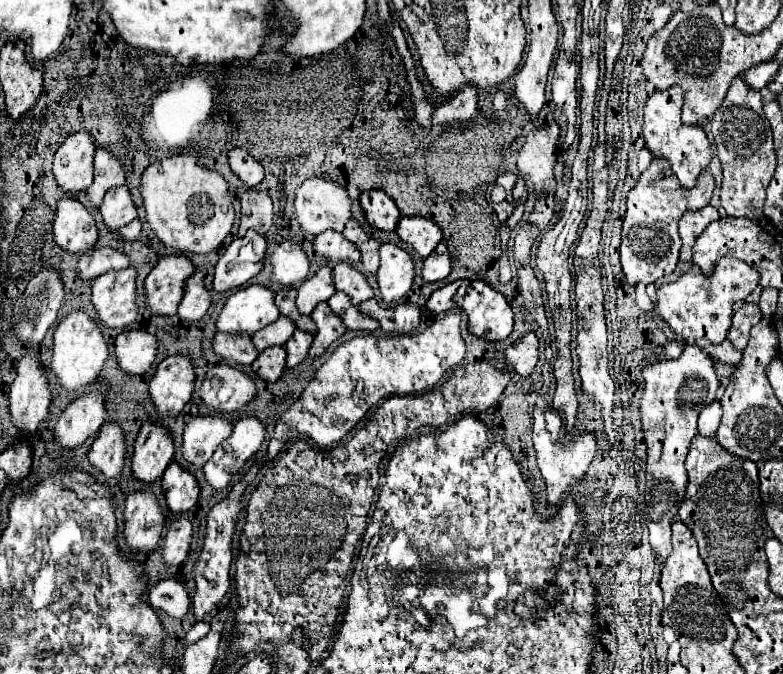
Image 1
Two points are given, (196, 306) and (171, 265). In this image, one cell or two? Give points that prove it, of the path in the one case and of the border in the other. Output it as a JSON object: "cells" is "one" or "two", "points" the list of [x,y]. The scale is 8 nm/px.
{"cells":"two","points":[[177,314],[177,309],[180,300],[182,300],[184,295],[185,281],[187,281],[187,279],[191,277],[193,273],[195,273],[195,271]]}

